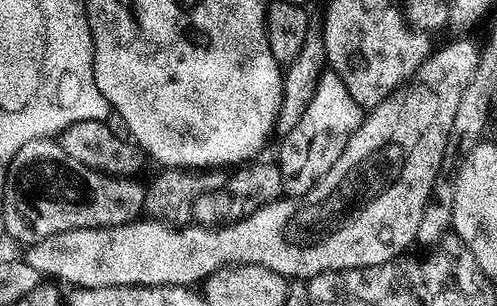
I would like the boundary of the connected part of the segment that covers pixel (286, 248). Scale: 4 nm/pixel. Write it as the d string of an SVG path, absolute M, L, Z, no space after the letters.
M456 39L453 43L446 44L441 51L433 50L428 59L422 61L422 65L412 74L407 83L402 84L394 93L390 93L390 97L383 99L380 104L365 114L362 125L356 130L354 137L350 137L346 149L342 149L342 157L338 157L338 161L334 161L330 173L326 173L326 177L319 179L304 195L275 199L272 203L262 205L245 219L235 219L233 223L223 225L195 225L196 227L192 227L193 225L169 225L151 217L140 217L133 222L113 227L87 227L86 229L60 231L57 235L51 235L45 239L39 239L36 243L27 244L25 251L28 252L23 252L22 257L30 265L34 265L34 269L38 269L41 276L49 277L51 280L72 287L192 287L203 284L204 280L218 269L241 267L247 263L262 265L266 269L274 269L274 273L285 276L292 281L307 281L315 275L321 275L327 271L356 271L361 267L373 267L391 259L399 259L407 252L404 250L411 243L417 242L418 225L422 225L422 213L433 198L432 186L436 183L436 174L439 173L440 166L446 162L444 150L446 149L446 141L450 137L450 125L454 125L454 116L462 92L466 90L466 85L470 85L470 77L474 77L474 69L478 69L479 56L480 47L477 44L472 44L468 39Z

